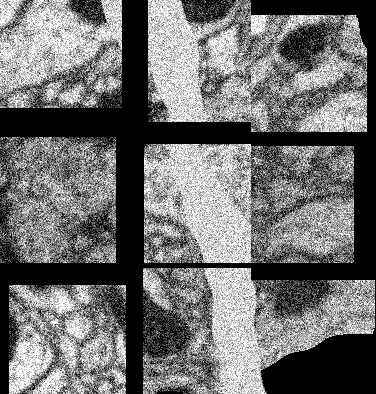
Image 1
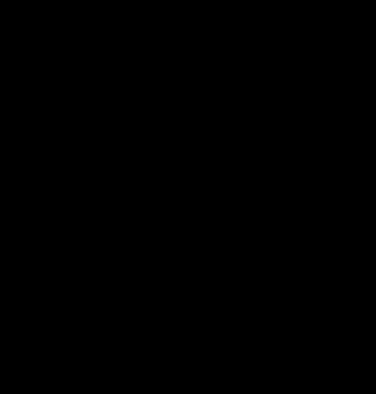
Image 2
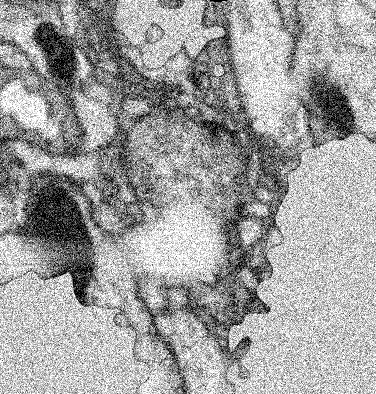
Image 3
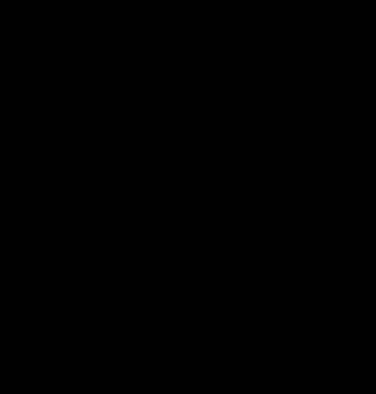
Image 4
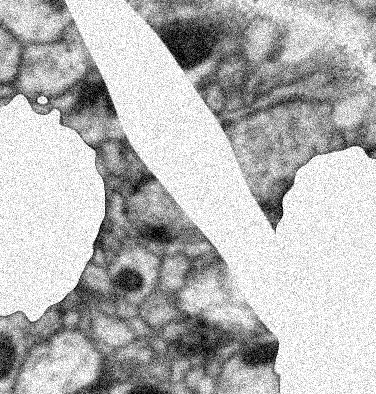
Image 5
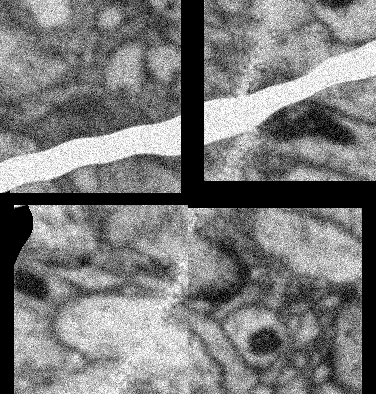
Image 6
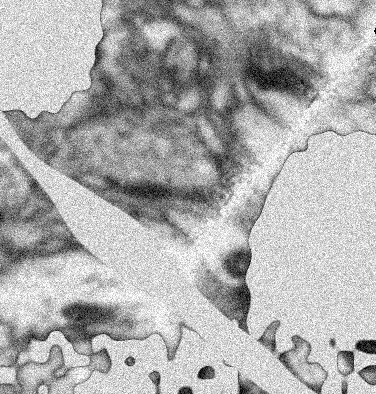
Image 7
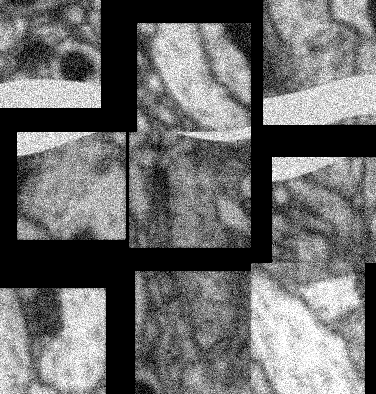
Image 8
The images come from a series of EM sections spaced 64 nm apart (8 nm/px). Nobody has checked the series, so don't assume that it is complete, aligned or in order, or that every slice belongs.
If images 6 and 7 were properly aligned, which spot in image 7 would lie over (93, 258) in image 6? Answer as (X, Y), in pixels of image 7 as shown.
(29, 206)

